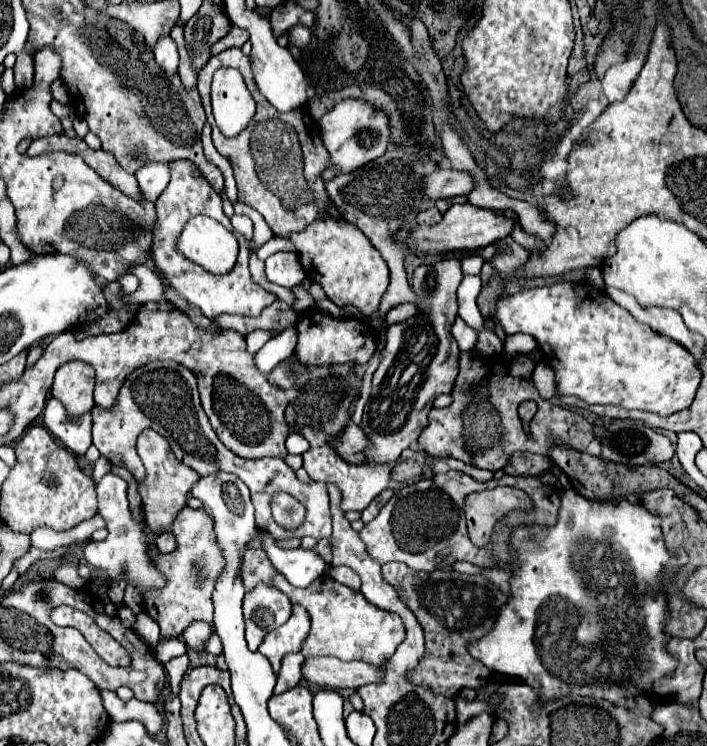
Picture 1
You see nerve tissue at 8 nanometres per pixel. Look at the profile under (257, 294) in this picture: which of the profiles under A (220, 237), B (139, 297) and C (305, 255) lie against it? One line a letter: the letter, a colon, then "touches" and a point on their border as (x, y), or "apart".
A: touches (197, 264)
B: touches (161, 278)
C: apart

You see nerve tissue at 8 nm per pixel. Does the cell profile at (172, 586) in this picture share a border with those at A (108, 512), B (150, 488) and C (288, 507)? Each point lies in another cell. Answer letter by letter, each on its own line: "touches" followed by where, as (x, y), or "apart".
A: touches (153, 588)
B: touches (176, 515)
C: apart

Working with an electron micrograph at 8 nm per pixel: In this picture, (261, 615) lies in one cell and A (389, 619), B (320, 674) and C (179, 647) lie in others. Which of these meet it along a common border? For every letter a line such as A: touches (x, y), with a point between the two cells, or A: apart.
A: touches (276, 588)
B: apart
C: apart

